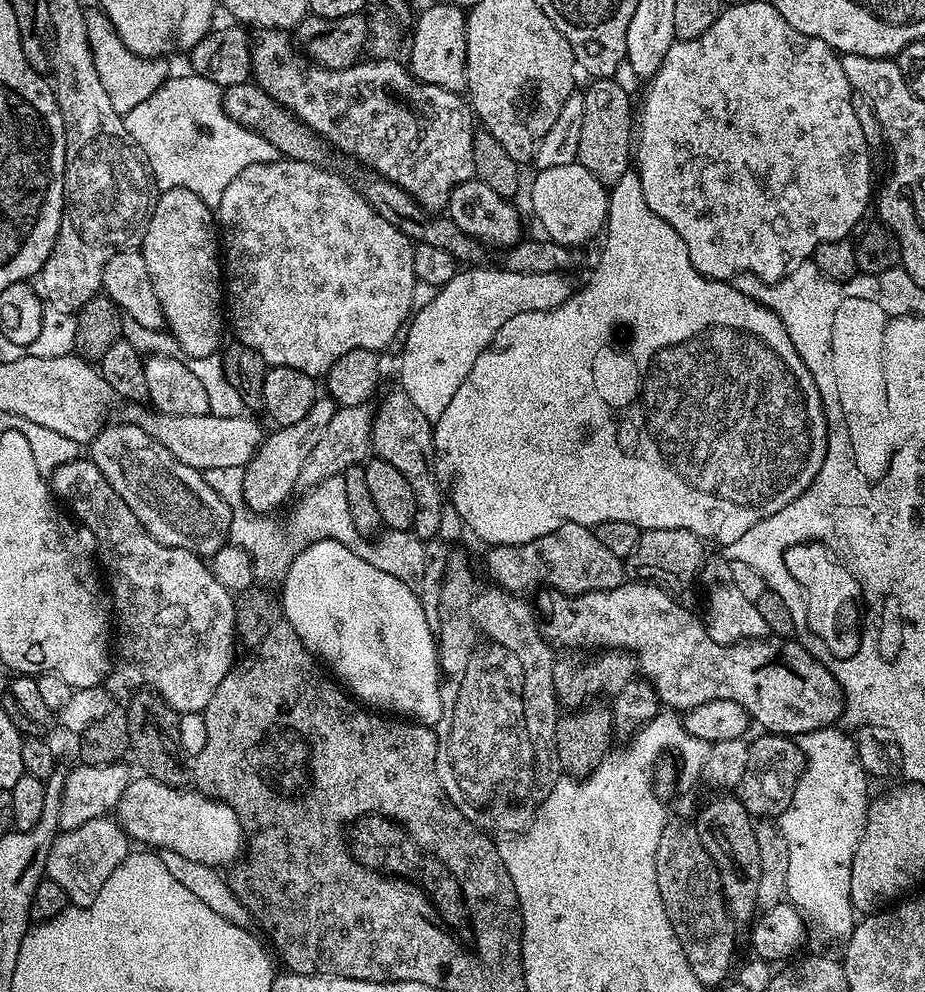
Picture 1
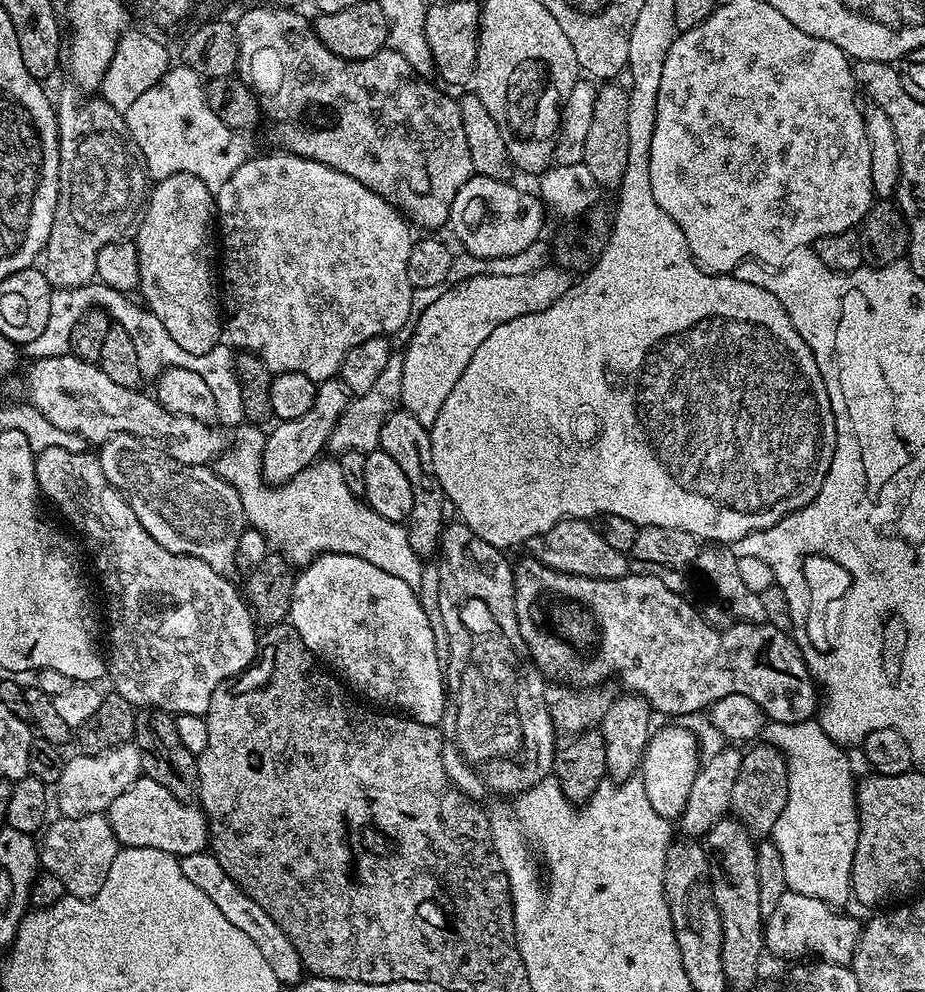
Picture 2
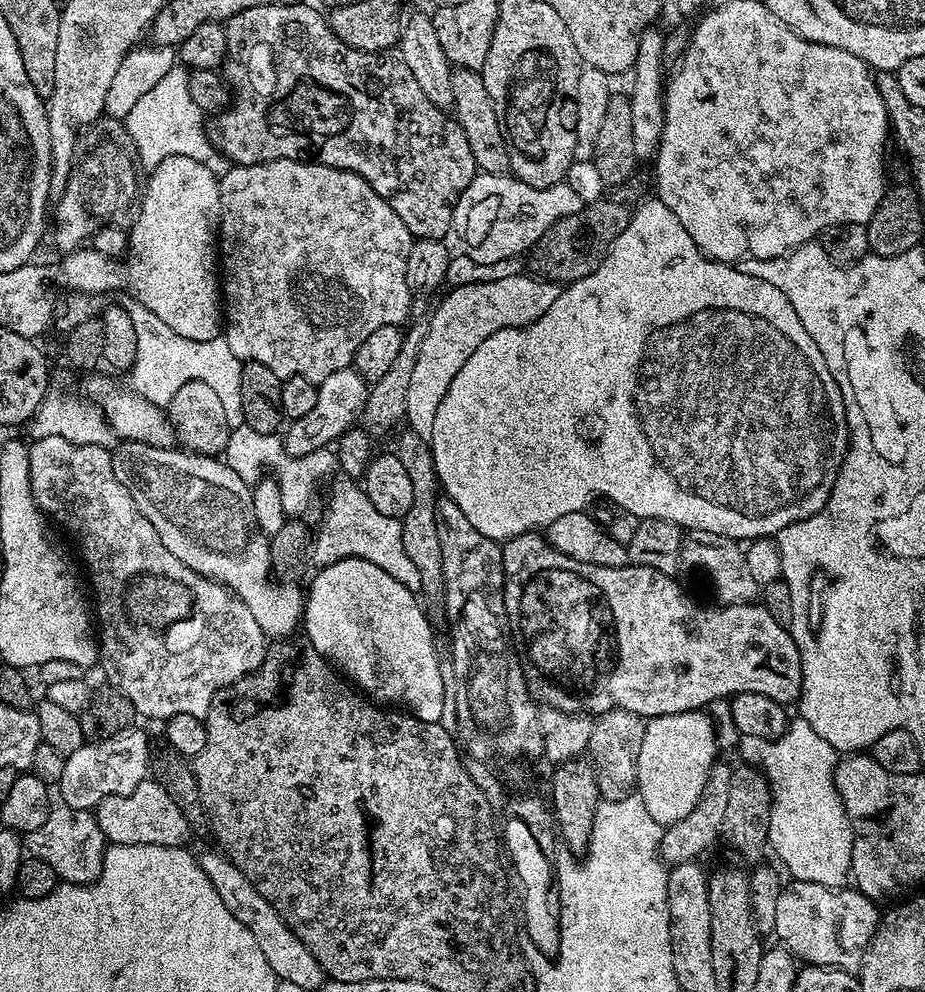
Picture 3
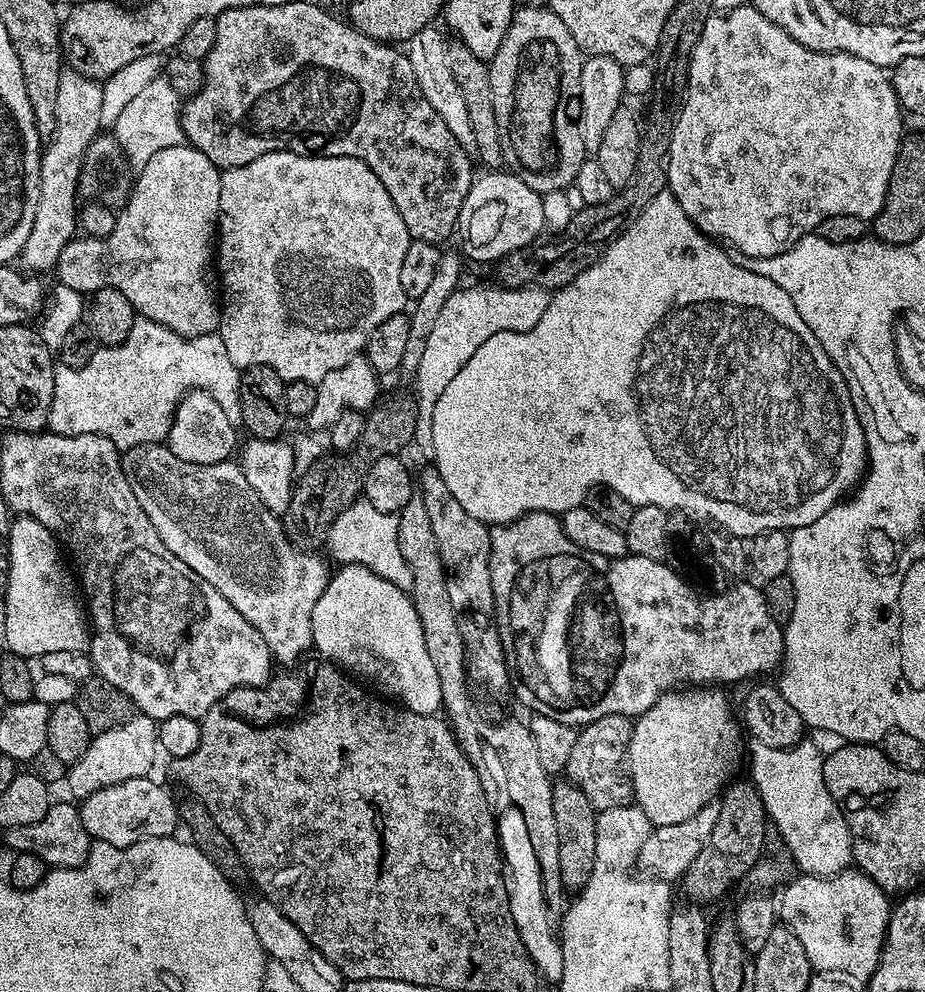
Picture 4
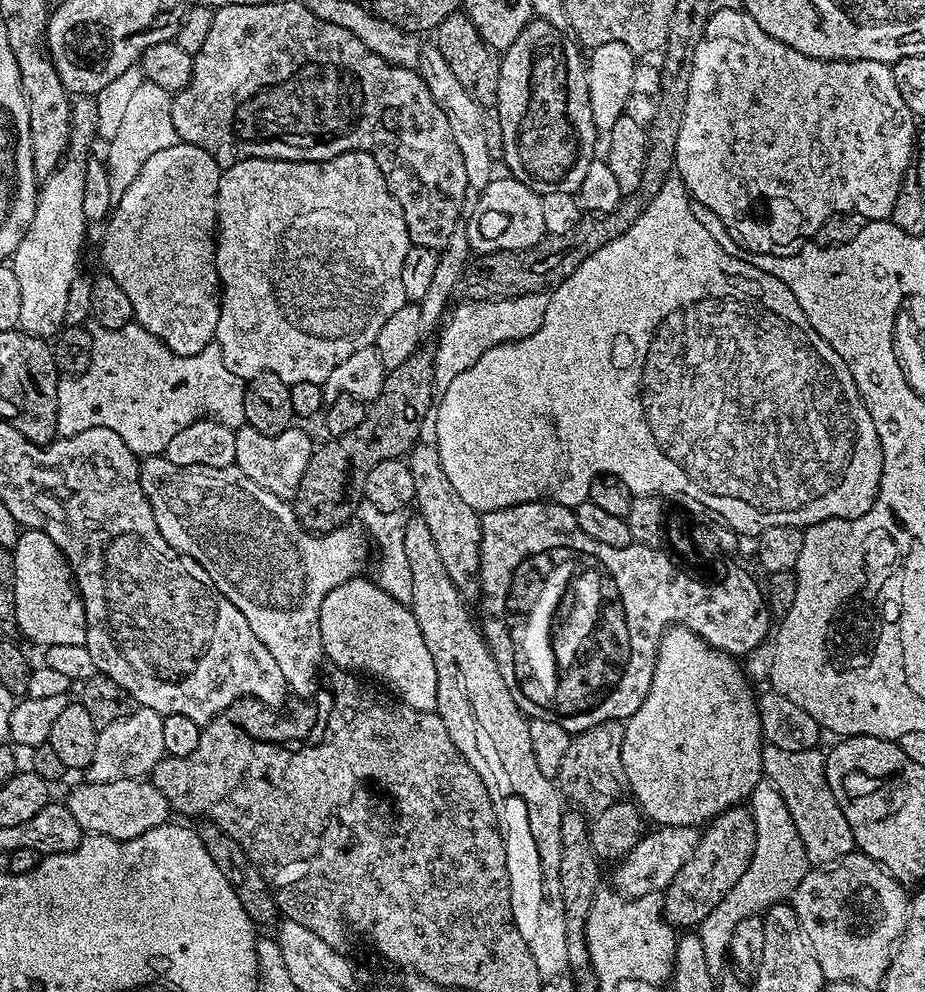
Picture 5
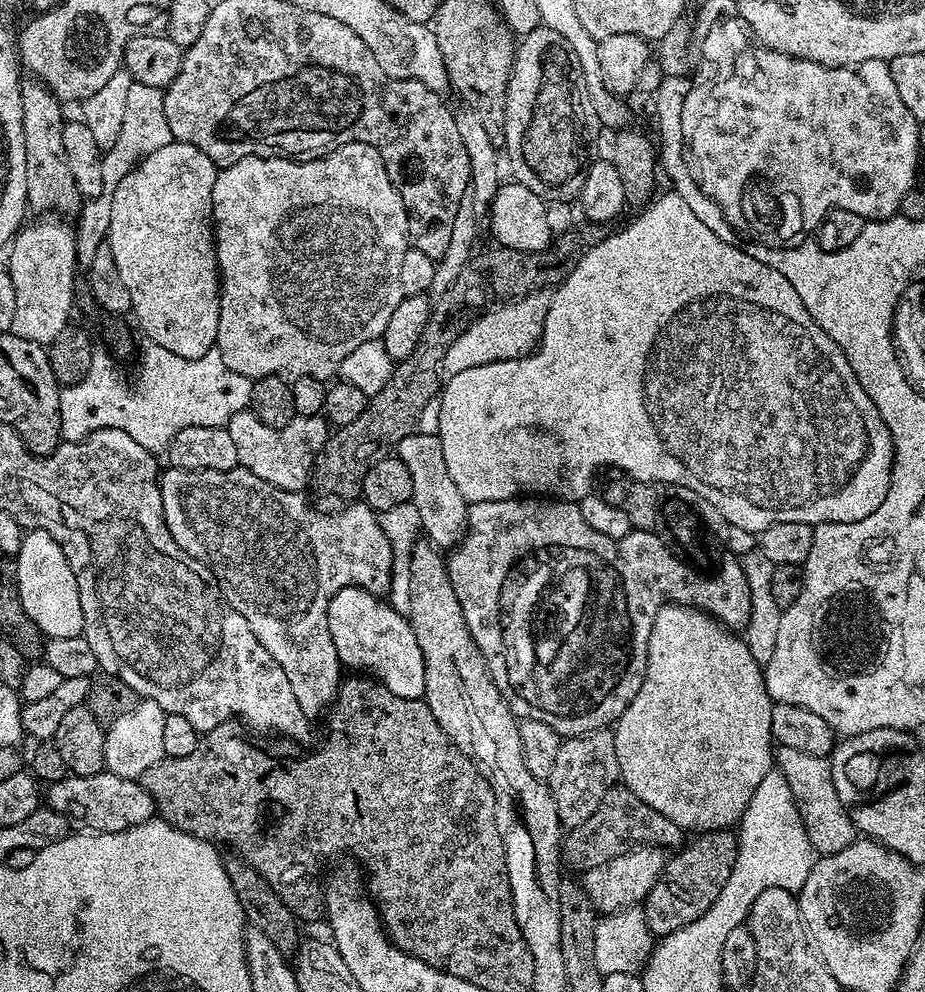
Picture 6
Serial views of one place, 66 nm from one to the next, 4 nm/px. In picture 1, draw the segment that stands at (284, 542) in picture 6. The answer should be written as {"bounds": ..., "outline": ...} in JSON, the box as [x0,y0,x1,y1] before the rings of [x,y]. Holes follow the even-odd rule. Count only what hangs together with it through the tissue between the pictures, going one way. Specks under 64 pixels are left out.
{"bounds":[90,422,232,558],"outline":[[[121,422],[121,424],[112,424],[101,427],[100,433],[90,442],[90,458],[98,466],[98,470],[102,470],[102,474],[106,478],[106,482],[110,482],[110,486],[114,486],[114,490],[126,502],[126,506],[130,506],[130,510],[134,510],[134,514],[138,518],[138,522],[142,522],[142,526],[152,535],[158,542],[162,542],[166,546],[174,546],[175,548],[185,548],[196,553],[201,558],[211,558],[221,547],[226,544],[224,535],[228,532],[228,523],[232,520],[232,512],[229,501],[224,500],[214,490],[210,488],[209,483],[204,481],[204,473],[198,468],[186,466],[186,462],[178,462],[178,458],[174,458],[174,454],[170,454],[170,450],[166,450],[157,440],[152,440],[150,434],[146,434],[146,430],[142,430],[137,424]]]}

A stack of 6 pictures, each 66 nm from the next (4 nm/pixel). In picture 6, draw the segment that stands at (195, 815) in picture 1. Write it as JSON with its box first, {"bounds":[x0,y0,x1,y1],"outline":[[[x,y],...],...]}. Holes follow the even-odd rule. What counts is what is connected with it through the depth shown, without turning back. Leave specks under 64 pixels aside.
{"bounds":[47,771,156,832],"outline":[[[102,771],[93,776],[63,776],[60,780],[47,785],[47,807],[62,814],[73,825],[81,824],[81,829],[93,832],[121,832],[136,828],[142,822],[153,819],[156,807],[140,785],[139,779],[127,780],[115,776],[113,772]]]}

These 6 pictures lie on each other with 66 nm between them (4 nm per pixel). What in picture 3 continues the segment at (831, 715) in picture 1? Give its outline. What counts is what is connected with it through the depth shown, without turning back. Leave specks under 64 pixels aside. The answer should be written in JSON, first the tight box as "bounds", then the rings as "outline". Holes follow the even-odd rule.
{"bounds":[503,531,802,718],"outline":[[[539,531],[527,532],[521,536],[507,541],[503,545],[504,556],[504,600],[507,625],[510,639],[521,653],[529,652],[532,661],[527,661],[526,675],[530,681],[530,687],[535,699],[541,705],[549,708],[557,708],[563,712],[579,712],[593,718],[603,712],[609,712],[615,708],[630,710],[634,714],[651,718],[653,716],[665,716],[666,714],[679,714],[679,712],[695,712],[707,709],[707,704],[715,700],[731,698],[739,692],[750,694],[766,694],[774,698],[774,702],[785,706],[790,702],[799,701],[802,690],[802,662],[800,651],[794,642],[791,631],[783,628],[774,618],[770,618],[763,603],[753,602],[750,604],[726,604],[717,607],[717,612],[707,612],[700,604],[695,604],[684,593],[684,588],[679,584],[676,576],[667,576],[658,569],[652,569],[648,565],[629,563],[621,568],[612,566],[594,566],[586,562],[578,562],[566,554],[559,552],[556,547],[549,544],[547,539]]]}

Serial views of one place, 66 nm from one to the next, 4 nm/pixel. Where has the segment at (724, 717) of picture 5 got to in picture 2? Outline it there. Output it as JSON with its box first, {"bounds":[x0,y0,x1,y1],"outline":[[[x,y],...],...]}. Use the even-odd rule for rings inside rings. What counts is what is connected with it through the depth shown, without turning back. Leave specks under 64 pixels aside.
{"bounds":[642,727,701,822],"outline":[[[657,727],[648,737],[642,765],[646,798],[650,798],[650,806],[654,806],[654,810],[658,810],[658,814],[670,822],[675,821],[686,810],[690,788],[694,786],[694,780],[701,766],[701,761],[696,760],[696,756],[698,757],[698,736],[695,731]]]}

